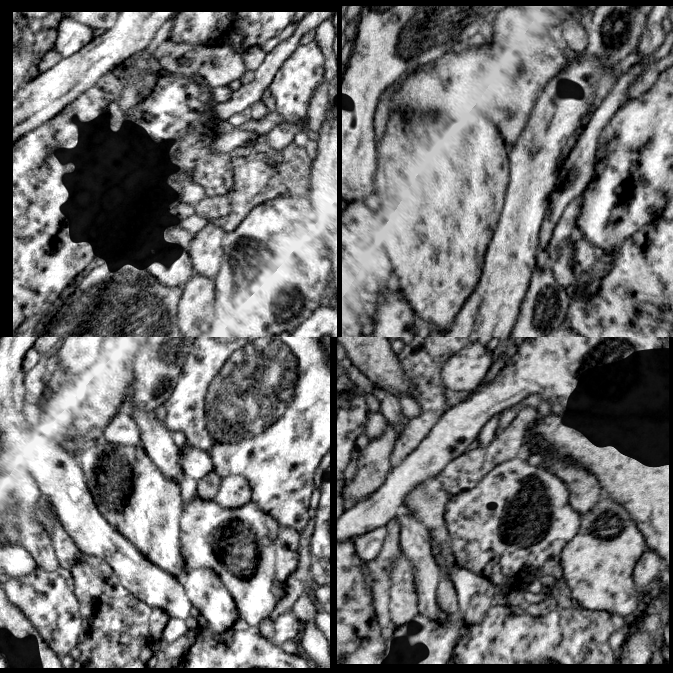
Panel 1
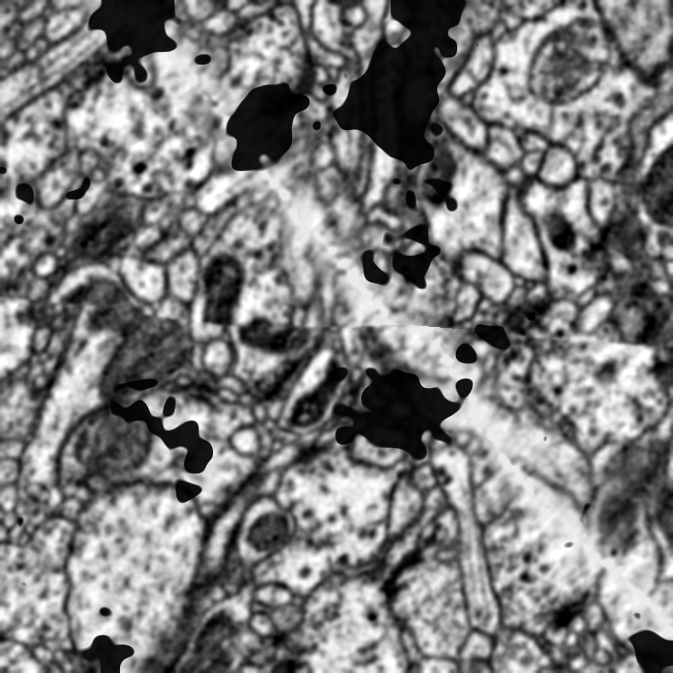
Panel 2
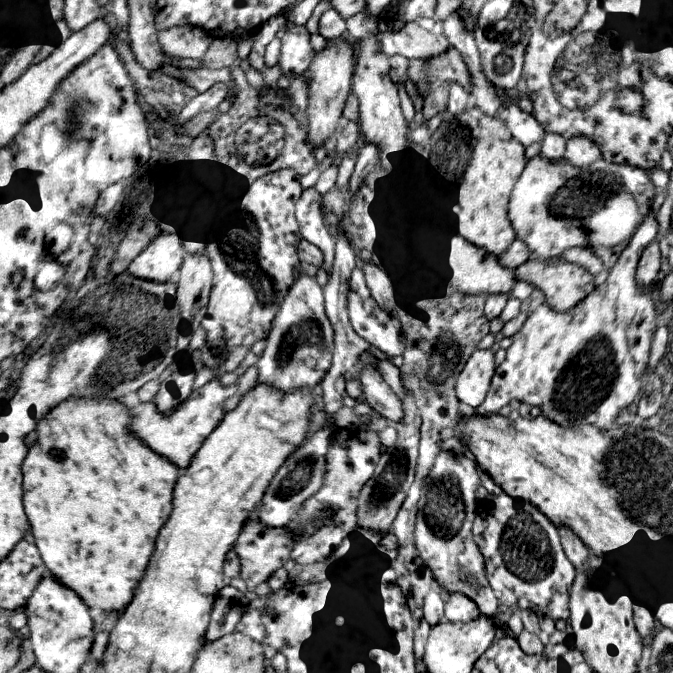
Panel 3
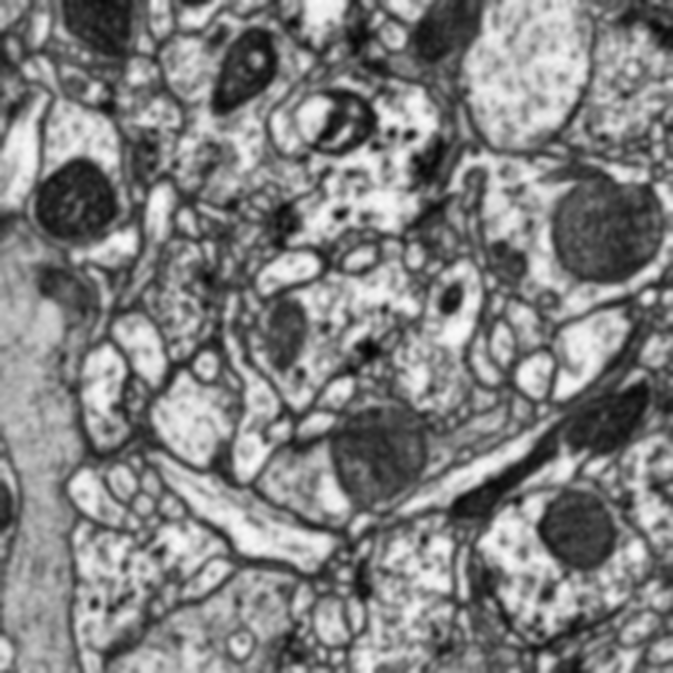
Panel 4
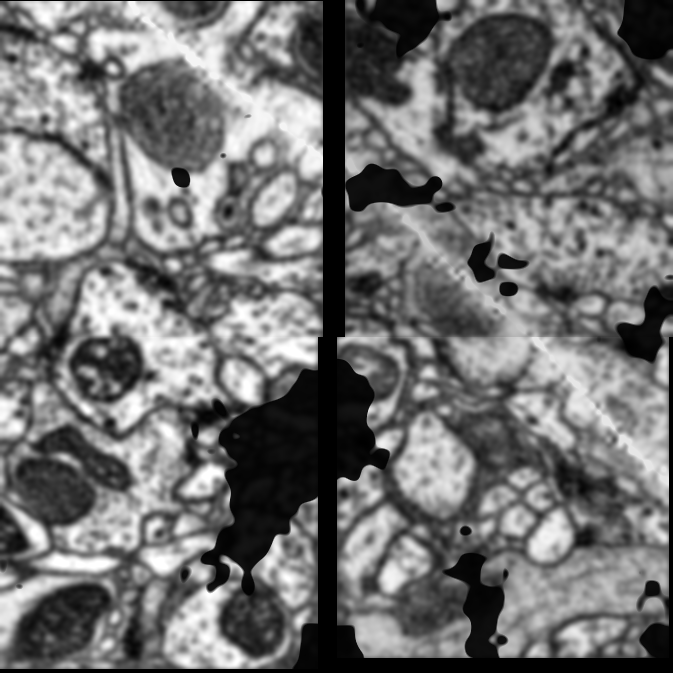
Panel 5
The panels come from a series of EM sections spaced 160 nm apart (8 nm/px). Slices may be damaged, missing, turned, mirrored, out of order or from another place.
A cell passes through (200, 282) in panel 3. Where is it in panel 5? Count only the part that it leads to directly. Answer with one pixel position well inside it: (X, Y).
(275, 198)

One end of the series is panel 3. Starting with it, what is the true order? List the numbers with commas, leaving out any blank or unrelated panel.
3, 1, 2, 4, 5

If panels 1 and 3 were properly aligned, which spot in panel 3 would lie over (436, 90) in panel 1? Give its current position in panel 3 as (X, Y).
(103, 433)

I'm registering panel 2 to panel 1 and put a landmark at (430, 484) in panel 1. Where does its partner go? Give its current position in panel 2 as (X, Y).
(467, 511)

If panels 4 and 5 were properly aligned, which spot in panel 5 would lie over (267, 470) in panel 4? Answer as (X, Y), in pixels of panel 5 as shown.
(485, 375)

